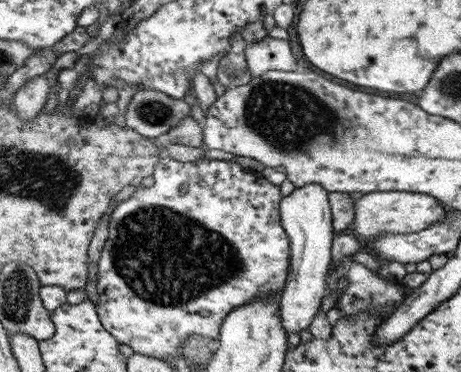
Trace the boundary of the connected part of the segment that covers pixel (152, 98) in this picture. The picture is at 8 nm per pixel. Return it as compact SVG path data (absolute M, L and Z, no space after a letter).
M142 88L130 99L124 117L127 127L144 137L160 137L191 115L184 99L174 99L160 90Z

